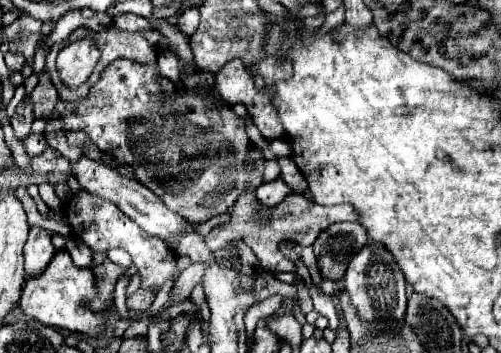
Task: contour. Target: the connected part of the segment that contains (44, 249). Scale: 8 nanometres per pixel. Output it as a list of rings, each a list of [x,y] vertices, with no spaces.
[[[32,228],[26,248],[24,248],[24,258],[26,258],[26,276],[38,276],[46,270],[50,260],[54,258],[56,248],[50,242],[50,232],[44,228]]]

